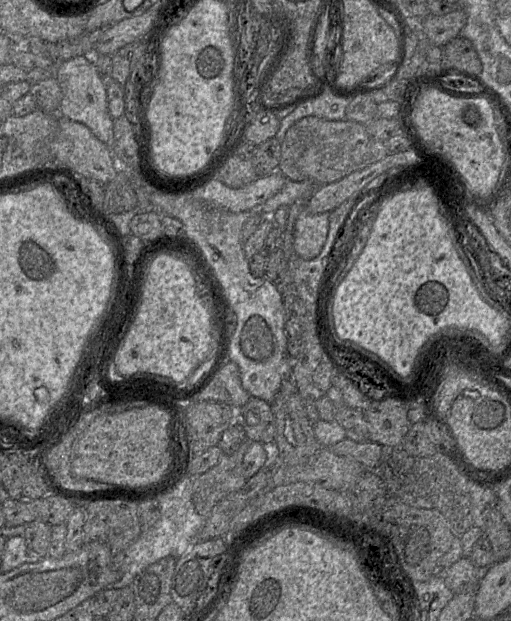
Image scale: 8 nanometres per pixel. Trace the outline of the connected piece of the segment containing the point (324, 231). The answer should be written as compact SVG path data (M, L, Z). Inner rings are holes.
M305 209L299 214L294 227L294 253L300 258L311 260L317 257L328 235L329 214L315 214Z

